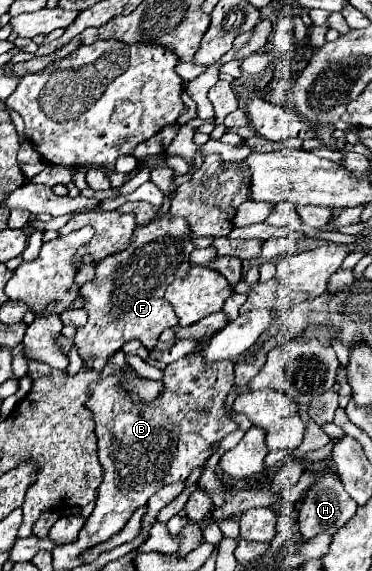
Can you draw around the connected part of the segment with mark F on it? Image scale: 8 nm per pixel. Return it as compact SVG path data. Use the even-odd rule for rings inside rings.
M156 216L148 226L138 226L134 230L134 238L132 244L120 252L120 254L112 254L108 258L104 258L98 266L96 266L96 280L88 282L82 286L80 294L86 300L86 310L88 310L88 324L78 328L76 332L76 344L78 344L78 352L84 360L84 364L92 370L102 370L106 360L120 350L122 344L126 344L128 340L140 340L148 350L152 350L158 344L158 336L166 330L166 328L174 328L178 326L178 318L172 310L172 306L166 302L164 292L168 288L168 284L172 284L176 278L184 278L184 274L188 274L190 270L190 254L196 248L192 242L192 230L188 226L188 222L180 216Z

